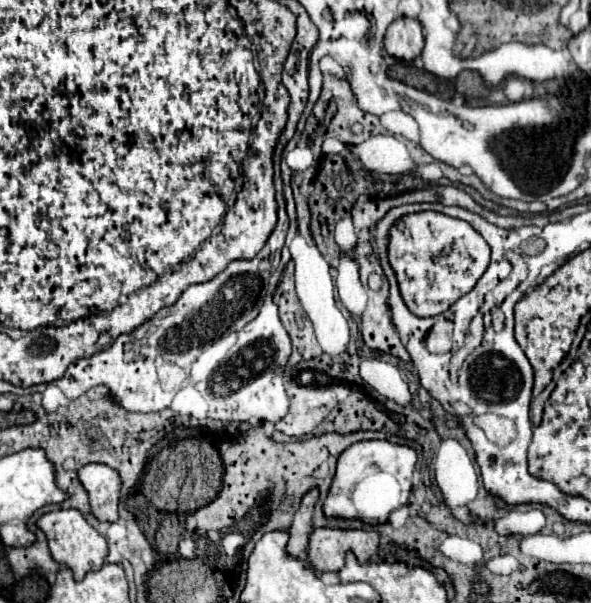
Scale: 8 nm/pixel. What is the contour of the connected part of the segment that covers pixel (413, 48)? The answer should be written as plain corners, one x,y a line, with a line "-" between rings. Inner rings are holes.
398,18
394,20
384,38
384,48
390,56
398,60
414,60
422,54
424,48
424,34
422,24
416,18

